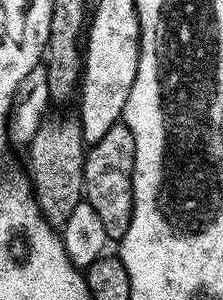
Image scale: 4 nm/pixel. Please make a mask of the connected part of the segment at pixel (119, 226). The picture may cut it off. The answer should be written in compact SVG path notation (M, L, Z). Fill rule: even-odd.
M118 123L99 139L99 143L88 146L85 154L85 188L83 190L84 200L95 207L99 220L107 231L110 242L119 243L123 235L127 235L127 227L131 227L131 215L133 214L133 168L135 167L135 135L131 135L131 127L124 123Z

